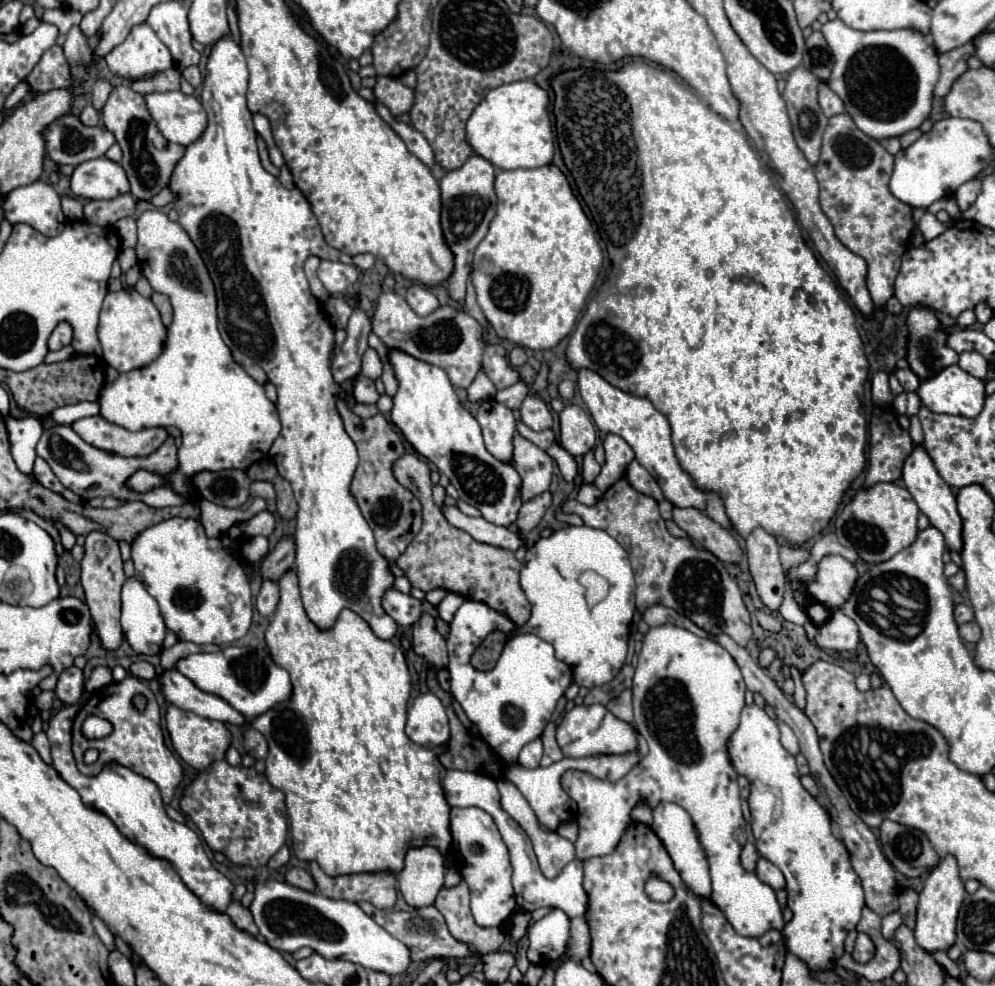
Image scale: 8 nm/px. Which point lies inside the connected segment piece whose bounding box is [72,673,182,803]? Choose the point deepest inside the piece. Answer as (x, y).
(137, 743)

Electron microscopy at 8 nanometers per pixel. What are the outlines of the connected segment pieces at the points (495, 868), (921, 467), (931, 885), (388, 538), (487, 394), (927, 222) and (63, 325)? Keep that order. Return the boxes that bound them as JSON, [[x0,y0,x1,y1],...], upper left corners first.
[[452,807,516,927],[902,447,964,553],[916,857,966,951],[336,399,422,563],[468,371,496,401],[918,211,950,241],[48,321,72,351]]

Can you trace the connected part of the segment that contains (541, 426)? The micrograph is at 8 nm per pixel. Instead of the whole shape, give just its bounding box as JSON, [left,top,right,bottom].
[520,395,552,431]

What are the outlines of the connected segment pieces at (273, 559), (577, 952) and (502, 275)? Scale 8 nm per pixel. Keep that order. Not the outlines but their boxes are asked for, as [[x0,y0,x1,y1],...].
[[262,535,294,581],[570,917,590,961],[472,165,602,351]]

